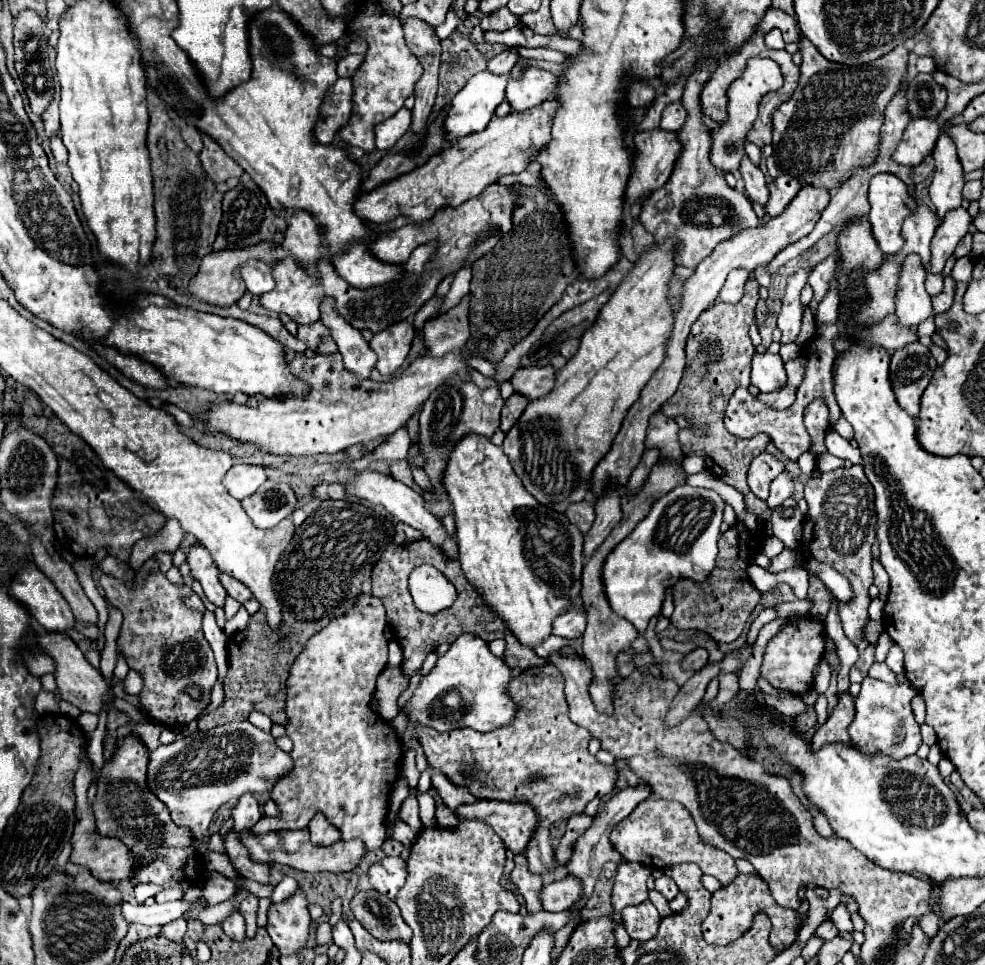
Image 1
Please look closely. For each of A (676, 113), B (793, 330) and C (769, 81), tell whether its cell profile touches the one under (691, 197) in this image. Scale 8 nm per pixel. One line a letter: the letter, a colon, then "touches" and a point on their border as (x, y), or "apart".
A: touches (686, 117)
B: apart
C: touches (708, 152)

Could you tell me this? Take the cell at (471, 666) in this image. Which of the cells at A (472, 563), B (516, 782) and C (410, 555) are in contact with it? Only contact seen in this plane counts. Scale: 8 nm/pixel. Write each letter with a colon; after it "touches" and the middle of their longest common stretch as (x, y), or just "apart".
A: apart
B: touches (472, 727)
C: touches (471, 633)

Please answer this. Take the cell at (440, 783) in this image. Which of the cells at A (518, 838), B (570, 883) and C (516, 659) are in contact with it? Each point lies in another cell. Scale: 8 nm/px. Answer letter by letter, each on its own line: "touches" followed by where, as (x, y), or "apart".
A: touches (468, 804)
B: apart
C: apart

